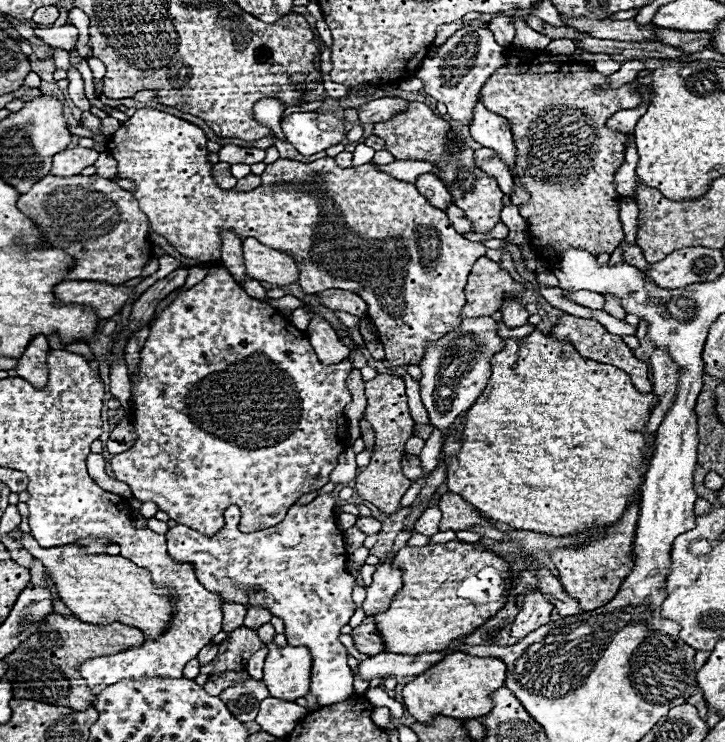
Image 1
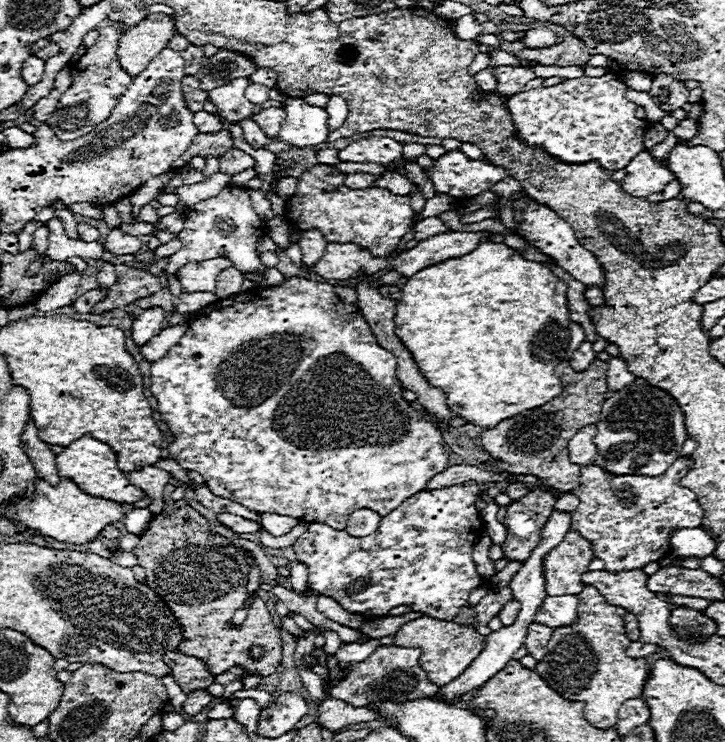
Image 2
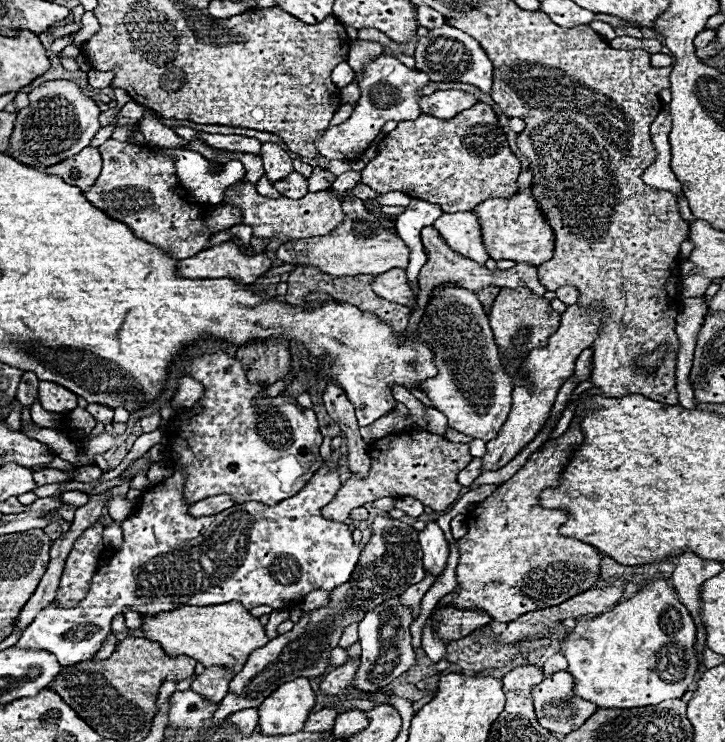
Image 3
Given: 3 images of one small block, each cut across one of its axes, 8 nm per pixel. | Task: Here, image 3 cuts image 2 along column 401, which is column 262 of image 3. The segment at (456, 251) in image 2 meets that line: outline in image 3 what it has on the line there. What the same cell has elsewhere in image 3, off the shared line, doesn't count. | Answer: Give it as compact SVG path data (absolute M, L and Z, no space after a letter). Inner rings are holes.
M222 242L198 252L192 258L180 260L176 274L186 278L234 278L238 282L252 284L270 268L272 258L268 258L266 254L246 256L238 252L238 246Z

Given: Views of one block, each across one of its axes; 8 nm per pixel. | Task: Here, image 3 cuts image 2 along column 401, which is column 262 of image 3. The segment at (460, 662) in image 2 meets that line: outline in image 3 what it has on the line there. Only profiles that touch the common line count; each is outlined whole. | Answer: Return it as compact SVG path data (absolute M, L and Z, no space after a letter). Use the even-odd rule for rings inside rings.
M238 602L216 606L180 606L170 612L144 616L140 630L152 642L160 642L170 656L190 656L208 666L226 666L240 672L246 656L268 642L264 626Z

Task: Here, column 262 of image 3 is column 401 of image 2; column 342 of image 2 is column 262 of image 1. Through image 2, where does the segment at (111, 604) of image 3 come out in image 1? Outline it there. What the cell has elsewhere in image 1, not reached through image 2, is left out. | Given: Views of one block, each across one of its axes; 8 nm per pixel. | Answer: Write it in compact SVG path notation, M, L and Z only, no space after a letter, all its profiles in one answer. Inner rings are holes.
M334 492L316 496L310 504L294 504L286 518L266 530L260 532L240 532L237 530L241 512L238 506L232 505L226 509L225 527L216 536L202 536L200 532L186 528L182 524L170 528L166 532L168 540L168 554L174 562L186 562L192 564L196 570L198 582L224 598L224 602L234 602L242 606L260 606L266 608L272 616L278 616L284 620L284 634L288 638L288 644L302 644L310 648L312 654L312 676L310 676L310 692L316 696L316 706L308 708L308 712L342 702L354 694L352 686L352 670L346 664L348 652L344 644L338 640L340 628L348 624L354 610L358 608L352 600L352 590L356 580L346 572L346 548L344 548L344 536L342 530L336 524L334 516L334 504L336 496Z

